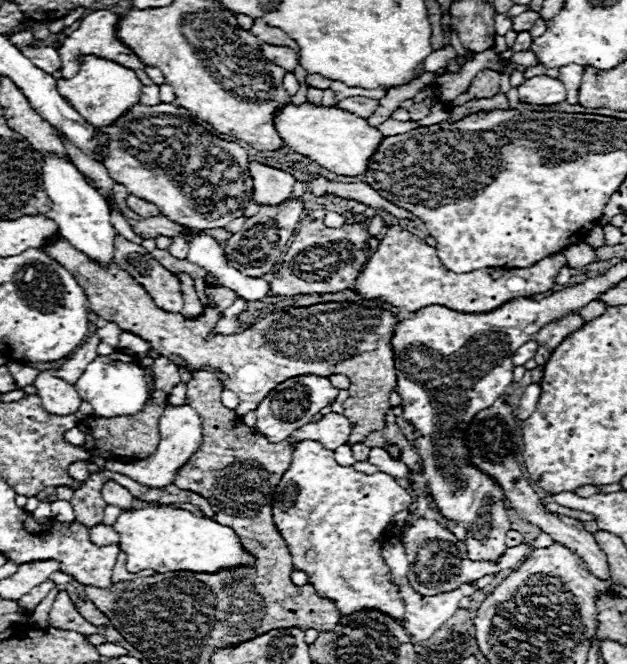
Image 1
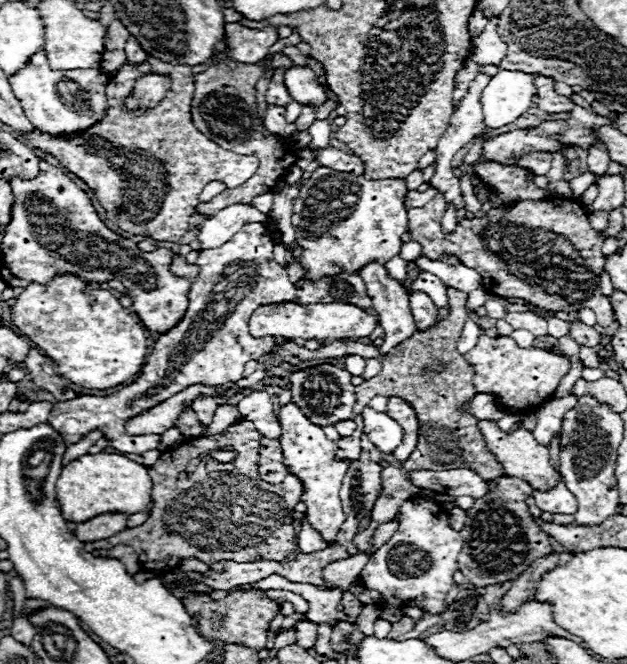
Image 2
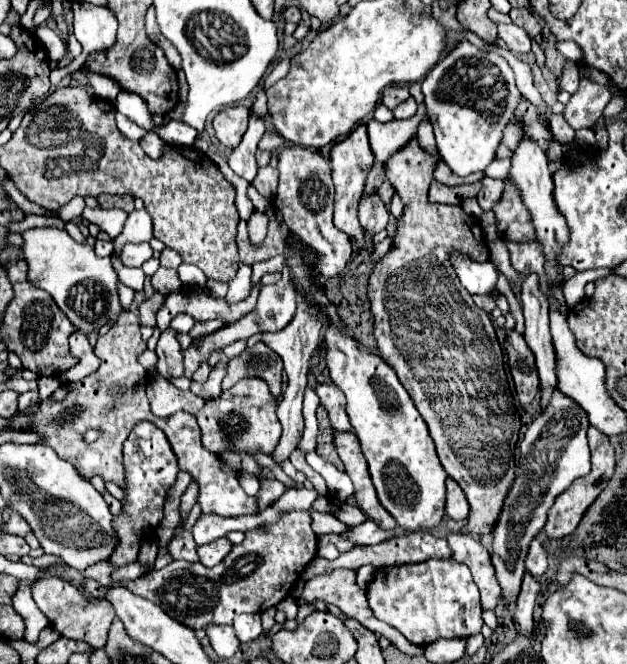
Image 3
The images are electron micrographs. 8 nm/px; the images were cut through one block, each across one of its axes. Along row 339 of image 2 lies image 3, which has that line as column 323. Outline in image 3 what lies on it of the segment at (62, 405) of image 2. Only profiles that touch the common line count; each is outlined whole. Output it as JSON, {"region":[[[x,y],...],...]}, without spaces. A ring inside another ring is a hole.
{"region":[[[290,146],[278,154],[278,172],[280,184],[278,194],[274,198],[274,206],[282,212],[286,226],[292,234],[296,234],[306,246],[320,254],[320,272],[324,278],[340,276],[352,258],[350,238],[332,224],[334,212],[334,184],[330,178],[330,162],[322,158],[318,152],[308,148]]]}

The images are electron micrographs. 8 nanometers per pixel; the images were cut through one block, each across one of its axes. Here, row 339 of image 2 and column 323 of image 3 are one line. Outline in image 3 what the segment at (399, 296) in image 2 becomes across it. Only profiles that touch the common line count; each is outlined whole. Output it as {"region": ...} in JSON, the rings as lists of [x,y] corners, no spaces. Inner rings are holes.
{"region":[[[318,384],[316,394],[320,398],[320,404],[328,412],[332,428],[350,430],[350,420],[346,414],[346,398],[342,396],[342,390],[334,384]]]}

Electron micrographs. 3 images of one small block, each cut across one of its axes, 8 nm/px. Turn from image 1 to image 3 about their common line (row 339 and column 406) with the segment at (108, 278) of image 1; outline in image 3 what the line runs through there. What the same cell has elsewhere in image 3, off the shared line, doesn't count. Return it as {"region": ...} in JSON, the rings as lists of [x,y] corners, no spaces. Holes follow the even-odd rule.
{"region":[[[418,138],[410,140],[410,144],[406,144],[406,148],[400,148],[394,156],[390,156],[390,160],[384,164],[386,168],[386,178],[390,180],[390,184],[396,188],[398,196],[402,198],[404,202],[404,214],[402,214],[402,220],[398,222],[398,230],[394,234],[394,248],[374,266],[372,270],[372,276],[370,276],[370,284],[368,284],[368,300],[370,300],[370,310],[374,314],[374,336],[376,336],[376,342],[378,342],[378,350],[380,350],[380,356],[384,358],[384,362],[388,366],[392,366],[398,374],[398,380],[402,382],[402,386],[406,388],[406,392],[410,394],[410,398],[414,400],[418,412],[422,414],[424,422],[428,424],[428,430],[430,430],[430,436],[436,444],[436,452],[438,452],[438,458],[440,458],[440,464],[444,466],[444,470],[448,472],[450,478],[454,478],[460,488],[464,490],[468,502],[470,502],[470,520],[468,524],[462,528],[462,532],[466,534],[476,534],[476,536],[484,536],[484,534],[490,534],[492,532],[492,526],[496,524],[496,518],[500,514],[500,508],[502,508],[502,500],[506,498],[508,490],[510,490],[510,484],[516,476],[516,464],[514,464],[514,446],[518,442],[518,432],[520,432],[520,414],[514,406],[514,396],[512,396],[512,390],[510,390],[510,384],[508,384],[508,378],[506,378],[506,372],[504,372],[504,354],[502,354],[502,348],[498,344],[498,338],[496,338],[496,332],[494,332],[494,324],[490,320],[490,316],[480,310],[472,296],[462,288],[462,284],[458,282],[450,262],[448,262],[448,254],[450,254],[450,248],[458,248],[460,252],[466,252],[468,256],[474,256],[476,262],[486,262],[488,260],[488,246],[484,244],[484,236],[482,236],[482,228],[480,228],[480,222],[476,222],[474,216],[466,214],[462,210],[460,204],[448,205],[448,204],[430,204],[428,202],[428,188],[434,178],[434,168],[436,164],[440,162],[440,156],[438,154],[428,154],[420,144],[418,144]]]}

